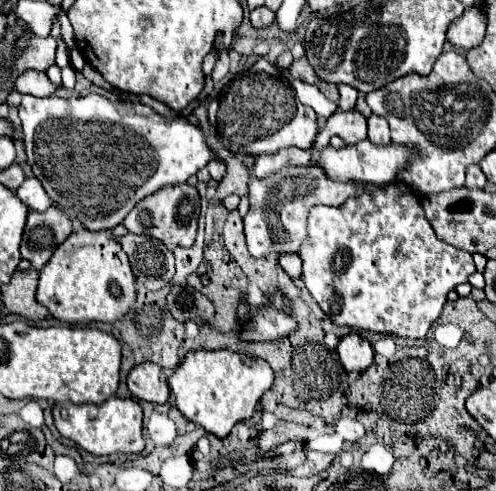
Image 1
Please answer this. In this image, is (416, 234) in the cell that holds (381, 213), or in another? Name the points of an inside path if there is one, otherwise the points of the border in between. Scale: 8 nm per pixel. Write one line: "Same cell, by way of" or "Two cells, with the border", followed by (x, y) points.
Same cell, by way of (398, 223)

